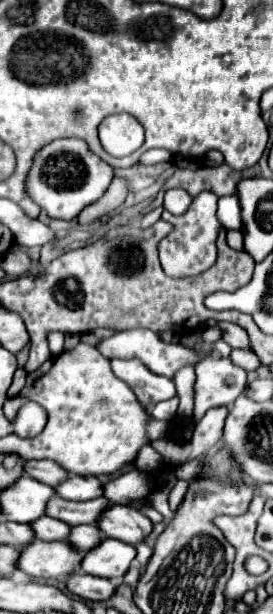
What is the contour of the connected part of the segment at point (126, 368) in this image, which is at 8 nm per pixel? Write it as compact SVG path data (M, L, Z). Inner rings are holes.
M115 358L111 360L111 368L113 374L117 374L117 378L131 386L145 410L149 410L149 406L155 406L159 400L175 396L173 380L149 372L149 368L145 368L145 364L141 364L141 360L137 358Z

